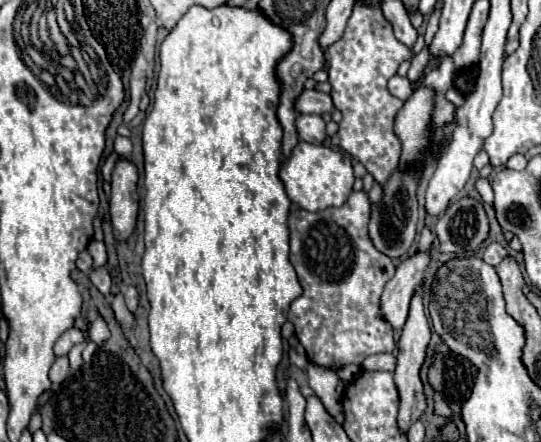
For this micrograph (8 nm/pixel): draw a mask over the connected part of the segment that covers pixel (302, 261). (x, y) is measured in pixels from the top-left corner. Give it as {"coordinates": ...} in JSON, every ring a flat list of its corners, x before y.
{"coordinates":[[352,192,342,206,330,206,318,212,296,210,288,218,290,230,290,262,298,274,304,294,292,302,288,320,296,328,296,338,306,350,306,358,322,368,340,370,348,364,362,364,370,354,394,350,394,330,380,318,380,296,384,284,396,272,392,260,380,254,368,238,370,200,368,194]]}

